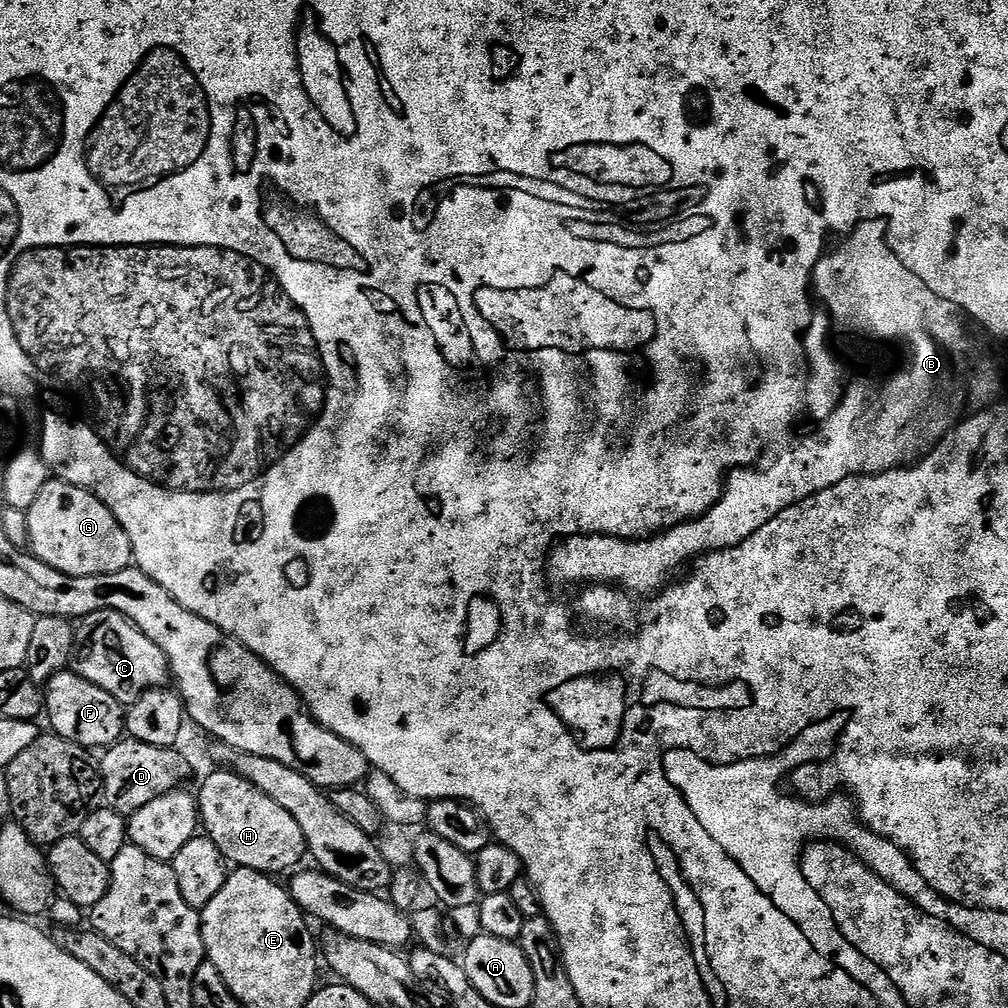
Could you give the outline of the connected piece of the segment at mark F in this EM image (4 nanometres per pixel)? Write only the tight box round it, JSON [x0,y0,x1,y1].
[43,670,125,750]

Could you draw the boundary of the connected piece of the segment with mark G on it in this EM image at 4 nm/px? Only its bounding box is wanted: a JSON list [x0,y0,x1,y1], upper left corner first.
[27,478,133,576]

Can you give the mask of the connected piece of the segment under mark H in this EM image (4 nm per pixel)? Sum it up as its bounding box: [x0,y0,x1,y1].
[198,770,308,874]

